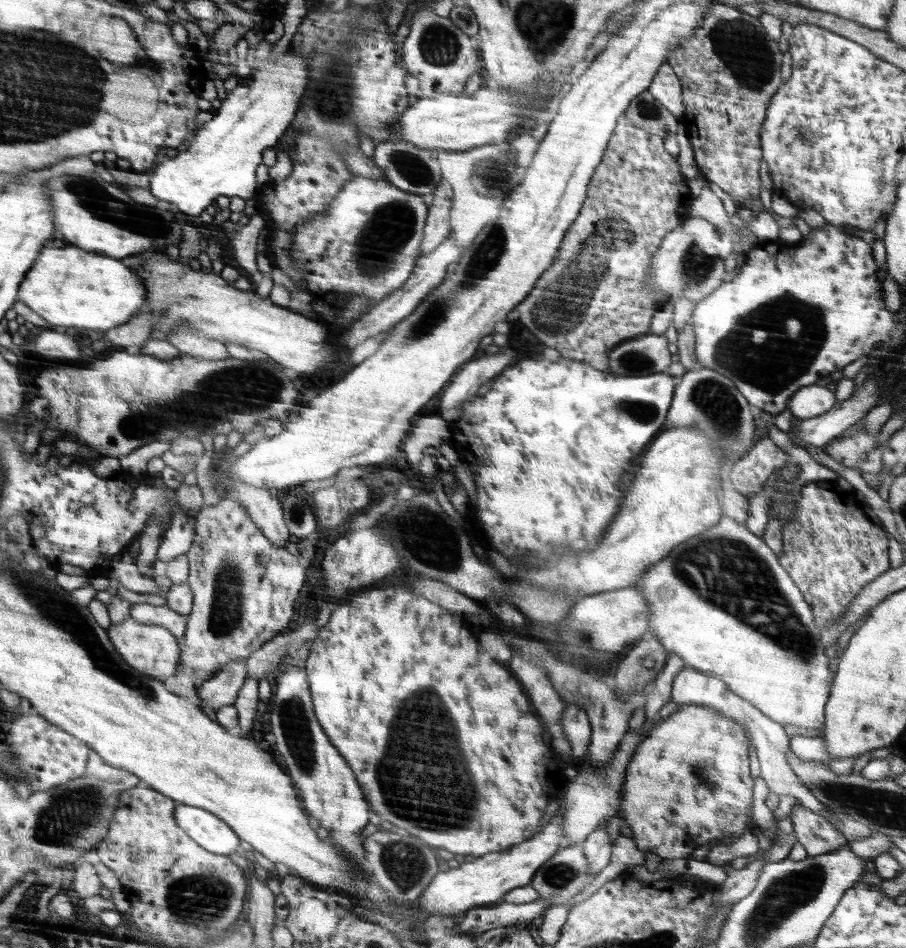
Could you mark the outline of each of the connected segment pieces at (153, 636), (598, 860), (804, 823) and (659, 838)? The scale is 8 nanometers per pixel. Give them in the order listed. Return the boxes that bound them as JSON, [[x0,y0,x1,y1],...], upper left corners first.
[[107,617,182,682],[582,824,614,874],[788,802,846,856],[619,705,756,859]]

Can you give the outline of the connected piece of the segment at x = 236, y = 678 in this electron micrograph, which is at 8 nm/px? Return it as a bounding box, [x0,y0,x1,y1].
[197,660,247,712]

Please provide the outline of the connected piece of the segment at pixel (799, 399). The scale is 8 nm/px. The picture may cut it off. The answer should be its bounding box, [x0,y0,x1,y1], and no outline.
[787,386,836,419]

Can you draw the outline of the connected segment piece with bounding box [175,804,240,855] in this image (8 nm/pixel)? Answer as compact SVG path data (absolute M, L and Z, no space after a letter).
M180 805L176 808L176 823L204 850L212 854L229 855L240 844L240 837L219 815L203 807Z

